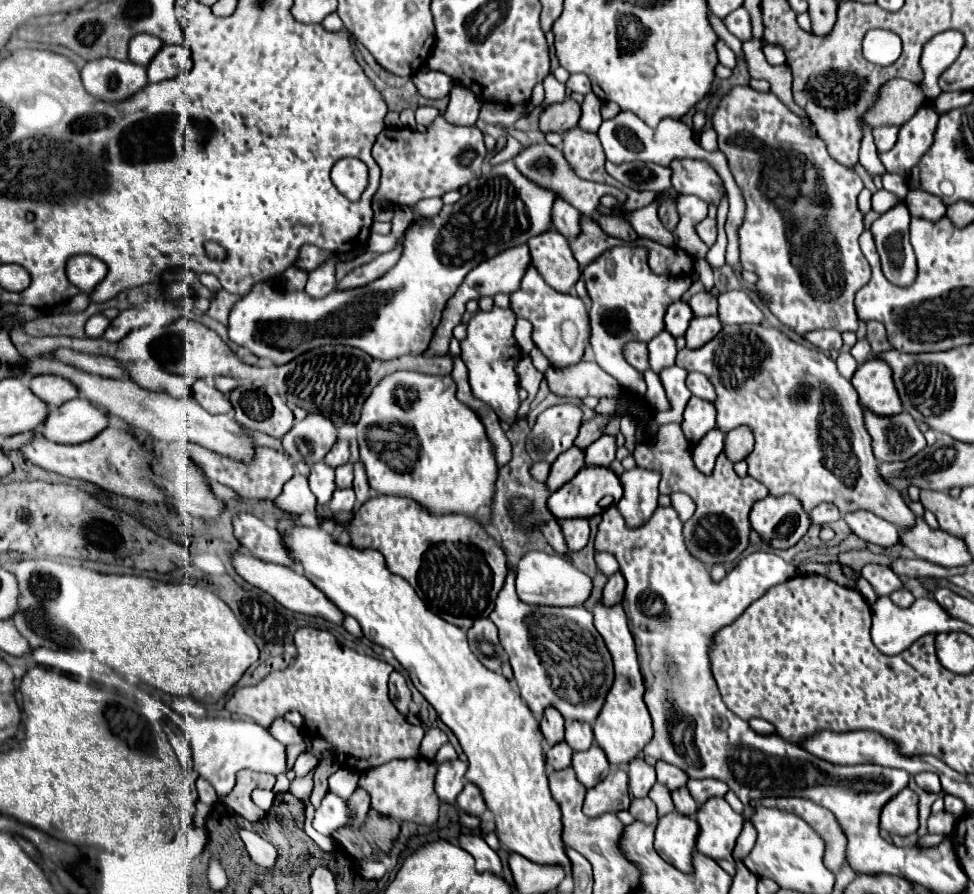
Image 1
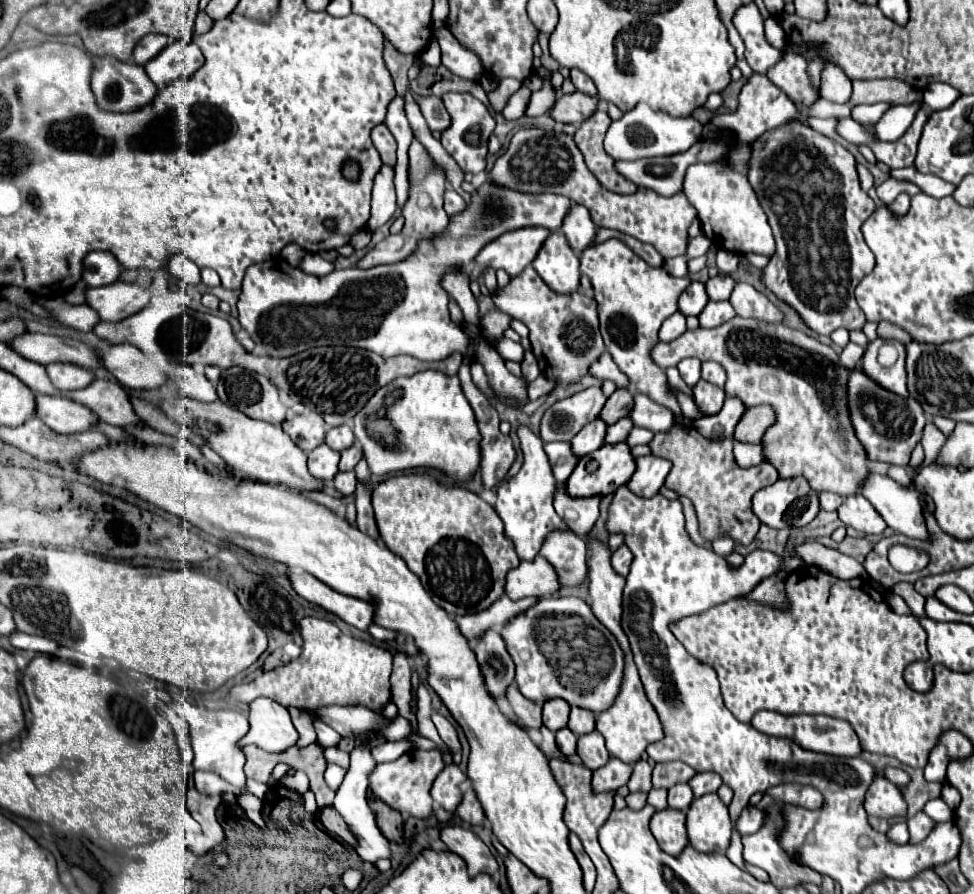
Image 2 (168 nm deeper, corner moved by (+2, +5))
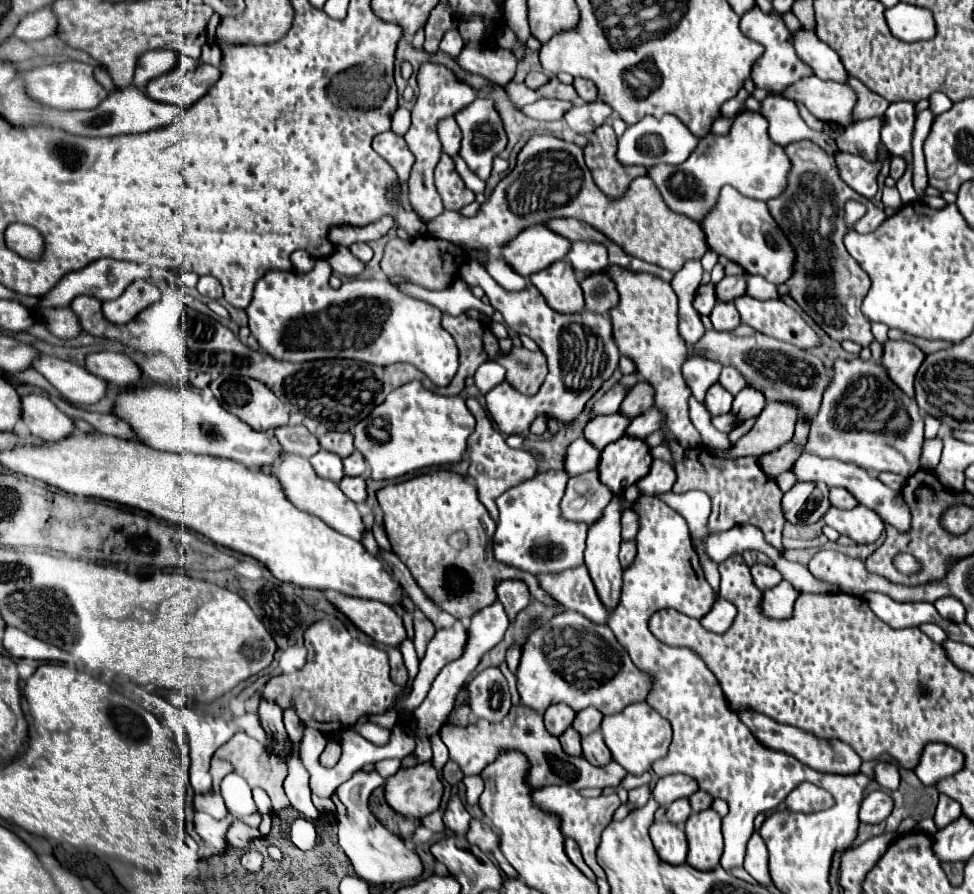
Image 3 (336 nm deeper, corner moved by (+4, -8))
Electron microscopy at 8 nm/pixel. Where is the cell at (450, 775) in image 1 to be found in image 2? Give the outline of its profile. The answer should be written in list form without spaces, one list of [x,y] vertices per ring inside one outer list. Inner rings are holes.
[[[456,764],[446,766],[442,774],[434,780],[434,786],[432,786],[432,798],[436,806],[442,806],[448,812],[456,812],[464,796],[460,790],[462,782],[466,782],[466,774]]]

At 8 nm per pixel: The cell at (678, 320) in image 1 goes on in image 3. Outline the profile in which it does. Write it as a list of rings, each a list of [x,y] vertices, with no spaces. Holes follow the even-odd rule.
[[[700,285],[696,291],[696,299],[694,299],[694,307],[696,311],[700,311],[700,315],[710,315],[712,307],[716,303],[716,295],[714,295],[714,285]]]

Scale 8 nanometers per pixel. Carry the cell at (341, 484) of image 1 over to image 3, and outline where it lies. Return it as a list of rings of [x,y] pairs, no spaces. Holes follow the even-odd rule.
[[[354,451],[346,459],[342,459],[342,463],[344,463],[344,475],[358,477],[358,475],[366,473],[366,461],[364,461],[364,457],[358,451]]]

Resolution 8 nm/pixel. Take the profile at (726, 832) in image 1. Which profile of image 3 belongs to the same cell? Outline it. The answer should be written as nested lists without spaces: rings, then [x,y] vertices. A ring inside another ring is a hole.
[[[714,809],[692,813],[686,821],[688,863],[694,869],[710,871],[718,865],[722,855],[720,815]]]

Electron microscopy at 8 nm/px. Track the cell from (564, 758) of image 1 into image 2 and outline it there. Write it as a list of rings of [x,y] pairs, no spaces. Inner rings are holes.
[[[562,728],[556,732],[556,744],[566,756],[576,754],[576,742],[578,742],[578,736],[570,728]]]

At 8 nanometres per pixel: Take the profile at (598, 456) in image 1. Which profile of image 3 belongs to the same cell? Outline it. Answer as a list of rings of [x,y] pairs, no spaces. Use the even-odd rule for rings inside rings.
[[[652,407],[650,411],[646,411],[646,413],[638,415],[636,419],[632,419],[632,423],[628,425],[628,431],[624,435],[634,435],[634,439],[644,439],[646,435],[660,429],[662,423],[664,423],[662,413],[656,407]]]

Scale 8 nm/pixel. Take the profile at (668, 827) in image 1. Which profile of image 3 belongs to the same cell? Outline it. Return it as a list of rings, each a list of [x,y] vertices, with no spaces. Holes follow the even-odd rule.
[[[654,823],[650,827],[650,839],[662,861],[680,865],[686,861],[686,837],[684,831],[672,823]]]

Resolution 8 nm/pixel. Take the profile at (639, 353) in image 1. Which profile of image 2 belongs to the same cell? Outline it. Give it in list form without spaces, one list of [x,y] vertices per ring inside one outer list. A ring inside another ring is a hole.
[[[740,316],[710,330],[686,330],[674,342],[658,342],[658,346],[654,346],[654,362],[658,362],[658,366],[662,368],[676,366],[680,360],[690,356],[696,356],[700,360],[722,362],[722,366],[726,366],[728,372],[728,380],[724,386],[726,396],[738,394],[738,398],[746,402],[746,408],[758,404],[774,406],[776,424],[766,432],[762,444],[766,462],[778,468],[780,478],[804,476],[808,478],[810,486],[814,486],[814,490],[830,490],[844,498],[858,492],[858,486],[862,484],[860,480],[866,478],[866,474],[870,472],[866,464],[868,458],[858,438],[854,438],[854,428],[850,426],[850,414],[846,410],[848,370],[838,362],[838,354],[830,346],[818,342],[814,336],[792,330],[784,324],[770,324]]]

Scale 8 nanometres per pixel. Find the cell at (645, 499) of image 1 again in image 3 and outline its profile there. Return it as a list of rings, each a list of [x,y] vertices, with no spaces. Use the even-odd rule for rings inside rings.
[[[654,459],[648,475],[644,479],[640,479],[640,483],[636,483],[636,485],[642,495],[660,495],[660,493],[670,491],[674,481],[676,481],[676,473],[674,473],[672,465],[666,461]]]

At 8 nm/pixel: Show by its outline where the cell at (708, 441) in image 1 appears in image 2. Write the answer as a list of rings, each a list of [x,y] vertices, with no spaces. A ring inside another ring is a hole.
[[[728,396],[722,410],[714,416],[704,416],[694,422],[694,426],[706,436],[706,438],[730,438],[734,434],[734,428],[738,420],[742,418],[746,406],[740,398]]]

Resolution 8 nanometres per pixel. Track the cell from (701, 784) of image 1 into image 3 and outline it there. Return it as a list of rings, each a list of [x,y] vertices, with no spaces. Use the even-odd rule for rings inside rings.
[[[696,791],[696,793],[690,797],[690,805],[692,805],[692,809],[694,809],[696,813],[712,807],[712,801],[714,801],[714,797],[708,795],[706,791]]]

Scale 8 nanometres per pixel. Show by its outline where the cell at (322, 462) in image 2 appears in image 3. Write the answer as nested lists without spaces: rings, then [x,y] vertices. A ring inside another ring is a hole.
[[[320,449],[316,455],[310,457],[310,463],[316,471],[316,475],[324,477],[324,479],[330,479],[334,483],[338,483],[342,477],[344,477],[344,471],[342,471],[342,459],[330,451],[324,451]]]

